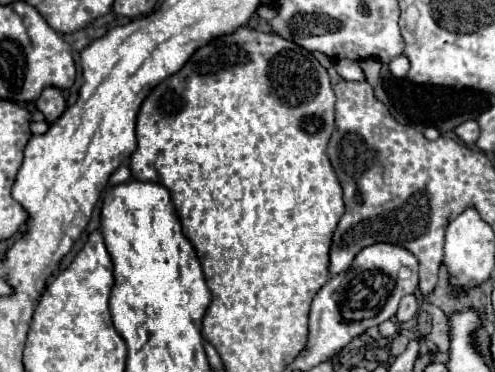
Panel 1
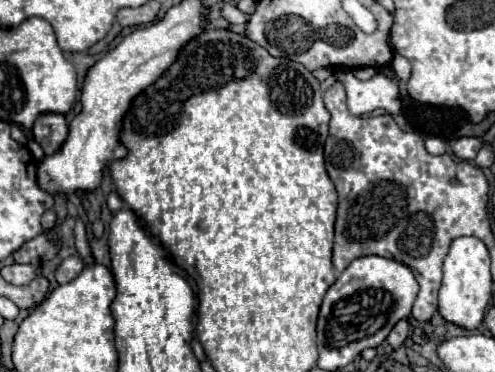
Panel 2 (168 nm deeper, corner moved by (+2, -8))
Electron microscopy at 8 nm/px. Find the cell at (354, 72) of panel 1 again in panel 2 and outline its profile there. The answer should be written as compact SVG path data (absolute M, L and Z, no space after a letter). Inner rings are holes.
M337 72L337 80L345 84L347 106L353 116L371 114L377 108L383 108L387 114L403 114L403 102L399 96L399 86L395 80L377 72L369 80L357 80L351 72Z

